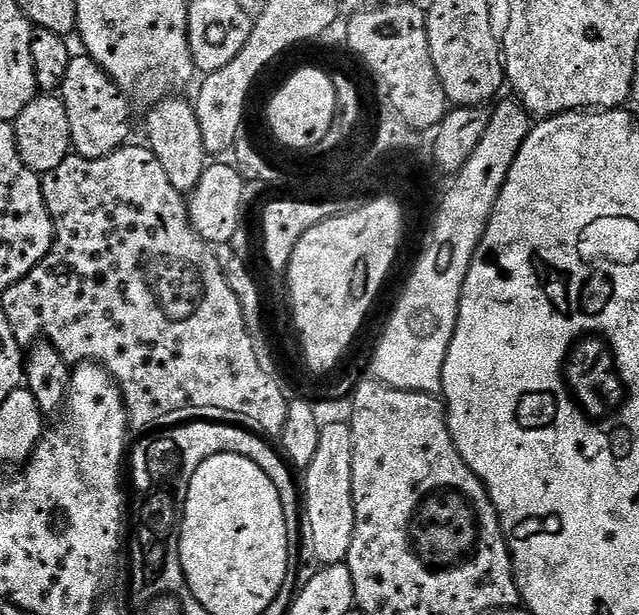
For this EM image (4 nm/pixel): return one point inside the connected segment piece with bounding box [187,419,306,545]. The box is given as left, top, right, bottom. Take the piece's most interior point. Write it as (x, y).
(230, 438)

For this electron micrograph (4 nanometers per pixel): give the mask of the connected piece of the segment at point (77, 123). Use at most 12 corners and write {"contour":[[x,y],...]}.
{"contour":[[73,55],[58,95],[77,155],[104,159],[129,143],[124,89]]}

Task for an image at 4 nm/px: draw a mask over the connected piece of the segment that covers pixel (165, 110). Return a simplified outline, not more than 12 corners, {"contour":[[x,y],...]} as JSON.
{"contour":[[160,98],[148,139],[181,194],[210,154],[193,101]]}

